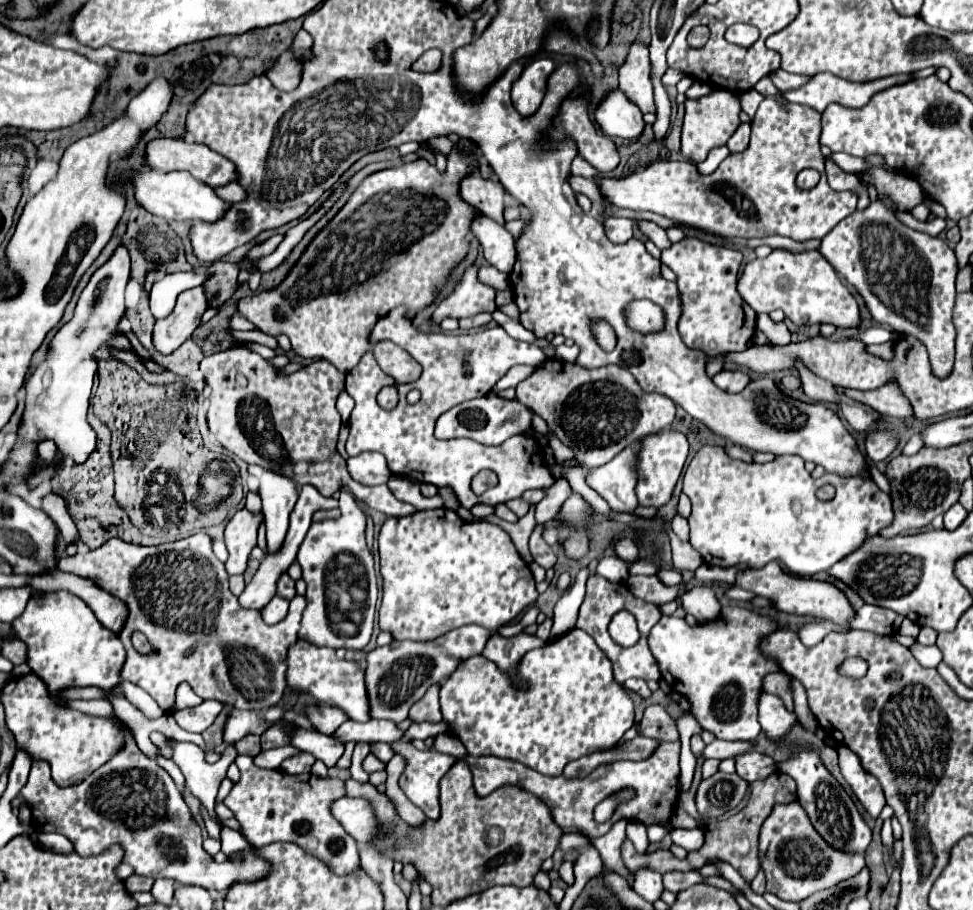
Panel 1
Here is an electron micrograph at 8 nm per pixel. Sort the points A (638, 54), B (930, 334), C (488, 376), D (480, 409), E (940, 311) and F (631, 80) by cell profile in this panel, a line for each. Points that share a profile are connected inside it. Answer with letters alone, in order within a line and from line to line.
A F
B E
C
D

